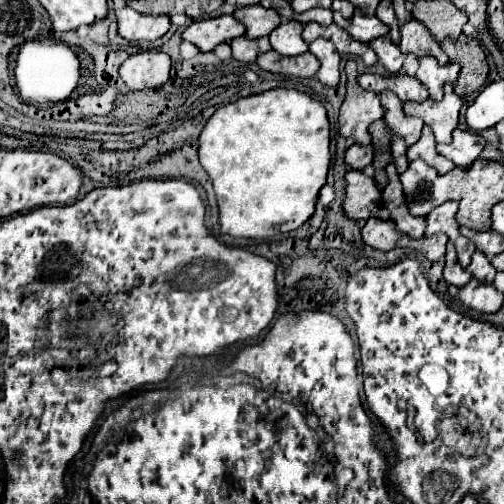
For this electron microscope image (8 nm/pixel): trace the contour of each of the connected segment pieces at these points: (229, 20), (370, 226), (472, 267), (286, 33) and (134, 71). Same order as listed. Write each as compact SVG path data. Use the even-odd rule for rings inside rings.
M217 16L217 18L203 18L191 22L183 30L183 40L195 44L201 52L211 52L217 44L231 42L237 36L245 34L245 26L239 24L233 16Z
M369 218L365 226L361 228L361 238L367 246L389 252L395 248L395 240L399 240L401 234L395 232L393 224L389 220L379 220L379 218Z
M481 252L473 254L473 260L467 266L467 272L471 272L471 276L477 278L479 282L483 282L483 284L491 284L493 278L495 278L495 274L497 274L497 270L487 260L487 256L483 256Z
M293 20L281 22L269 34L273 50L279 52L279 54L283 54L283 56L297 56L297 54L307 52L309 46L303 42L301 32L303 32L303 24L301 22L293 22Z
M147 50L129 56L121 68L119 76L129 86L129 90L157 88L169 80L171 58L165 52Z

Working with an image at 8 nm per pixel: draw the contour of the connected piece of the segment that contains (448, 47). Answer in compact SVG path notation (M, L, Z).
M461 36L457 40L445 38L441 42L443 52L449 56L449 62L457 62L461 66L459 78L455 82L455 94L465 98L485 86L489 64L483 48L471 36Z

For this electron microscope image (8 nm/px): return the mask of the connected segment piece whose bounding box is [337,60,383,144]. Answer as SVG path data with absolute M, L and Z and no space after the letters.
M347 60L347 94L339 110L337 130L343 138L351 138L355 144L371 144L367 126L383 116L383 108L375 92L367 92L357 84L355 60Z

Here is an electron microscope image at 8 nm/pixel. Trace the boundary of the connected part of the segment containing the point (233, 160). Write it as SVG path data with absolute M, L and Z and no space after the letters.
M275 88L275 90L267 90L267 92L259 92L259 94L251 94L245 98L239 98L237 102L225 104L221 108L215 110L215 114L207 120L205 128L199 134L199 162L205 168L205 172L209 174L211 182L213 182L213 190L217 196L217 206L219 206L219 230L223 234L229 236L239 236L239 238L267 238L267 236L275 236L275 234L283 234L283 232L291 232L297 230L305 220L309 220L309 216L315 212L315 204L317 204L317 194L319 188L325 184L327 180L327 170L329 170L329 120L327 120L327 112L323 108L321 102L309 98L303 92L297 92L293 88Z

